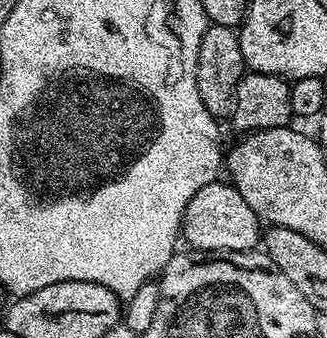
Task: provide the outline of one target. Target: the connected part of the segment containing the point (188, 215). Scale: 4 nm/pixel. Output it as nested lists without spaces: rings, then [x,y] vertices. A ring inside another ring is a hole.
[[[217,180],[206,184],[206,188],[198,188],[198,192],[194,192],[190,204],[186,204],[182,223],[182,238],[183,241],[188,241],[192,245],[189,247],[196,252],[232,252],[228,250],[252,252],[255,246],[261,245],[262,223],[260,217],[254,212],[254,208],[250,208],[250,204],[246,204],[246,200],[242,200],[242,196],[235,186],[227,181]]]

